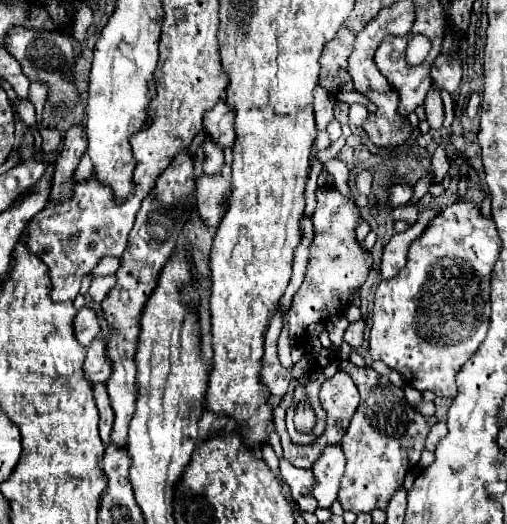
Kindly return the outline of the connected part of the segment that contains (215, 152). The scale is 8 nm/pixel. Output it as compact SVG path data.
M210 137L204 141L204 173L206 175L218 175L224 165L224 151L210 141Z

